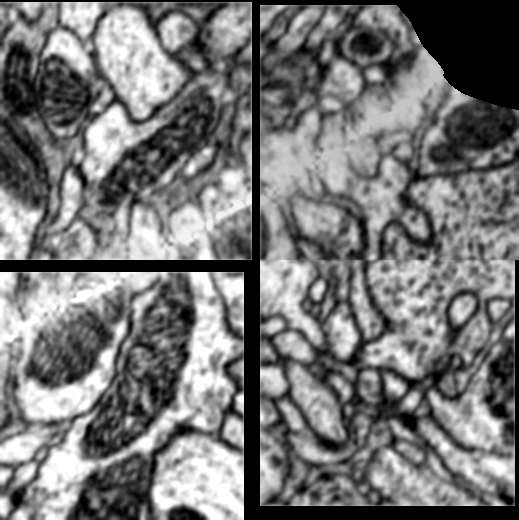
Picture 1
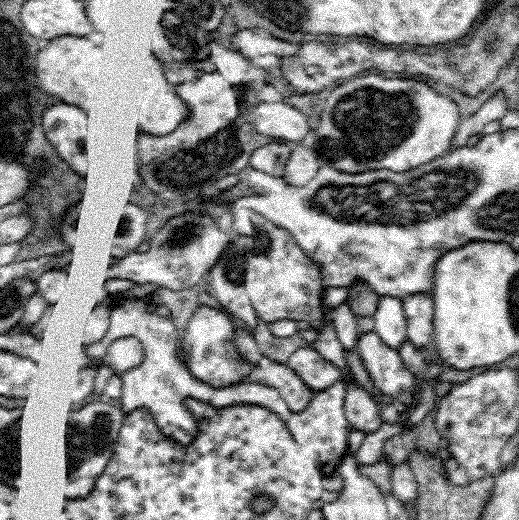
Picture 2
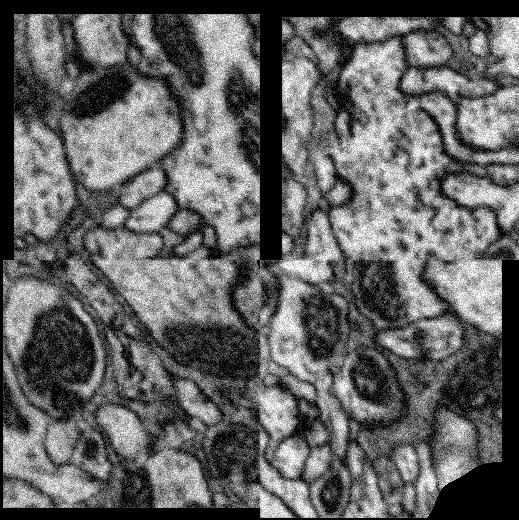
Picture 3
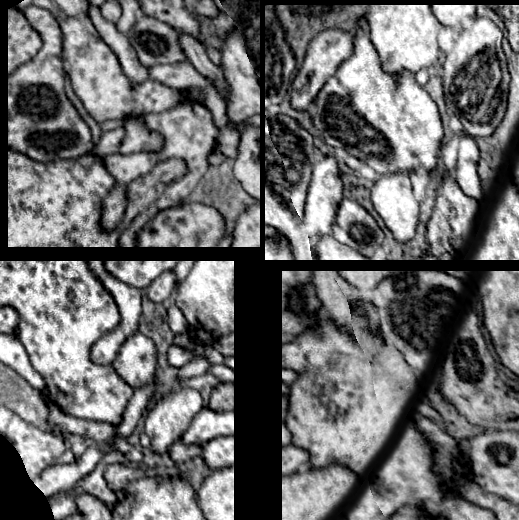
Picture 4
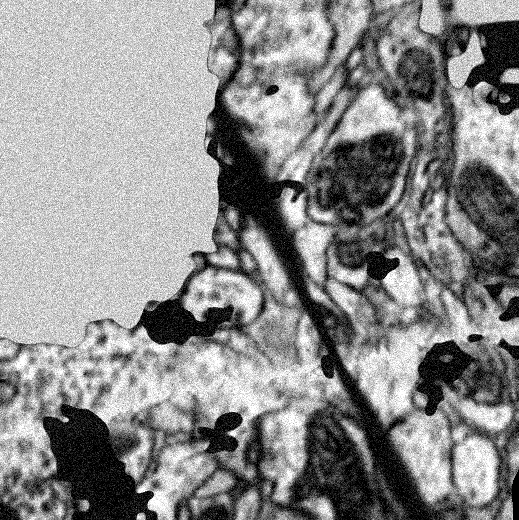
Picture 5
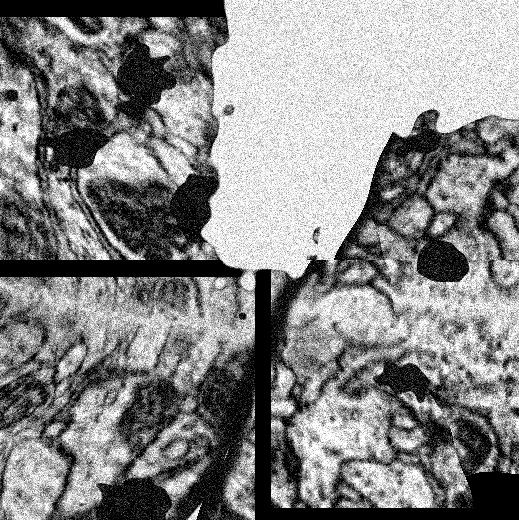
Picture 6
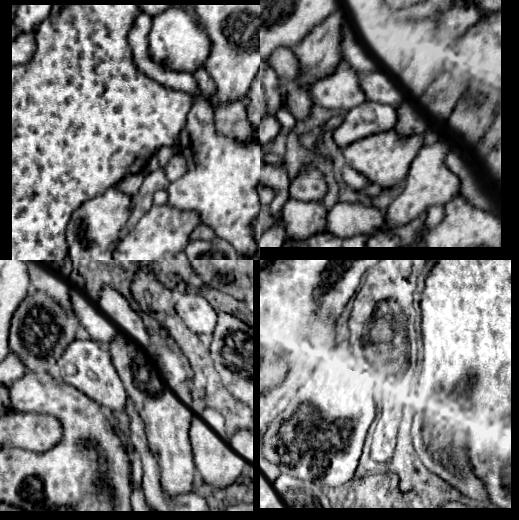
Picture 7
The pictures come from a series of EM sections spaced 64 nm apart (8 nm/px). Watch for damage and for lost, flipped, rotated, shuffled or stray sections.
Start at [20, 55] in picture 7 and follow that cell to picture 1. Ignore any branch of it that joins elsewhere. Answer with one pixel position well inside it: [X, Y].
[498, 307]

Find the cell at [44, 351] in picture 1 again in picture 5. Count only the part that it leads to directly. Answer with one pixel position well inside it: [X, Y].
[357, 177]

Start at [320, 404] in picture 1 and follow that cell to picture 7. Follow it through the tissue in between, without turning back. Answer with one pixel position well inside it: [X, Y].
[384, 158]

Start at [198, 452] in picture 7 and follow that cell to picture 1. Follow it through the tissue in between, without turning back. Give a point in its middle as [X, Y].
[129, 52]

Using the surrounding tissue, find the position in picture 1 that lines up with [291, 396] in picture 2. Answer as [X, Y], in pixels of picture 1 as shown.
[378, 317]

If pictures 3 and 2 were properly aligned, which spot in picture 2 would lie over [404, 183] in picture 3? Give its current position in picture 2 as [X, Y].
[215, 468]

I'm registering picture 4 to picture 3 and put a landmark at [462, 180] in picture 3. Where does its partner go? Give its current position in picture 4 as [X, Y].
[115, 221]

